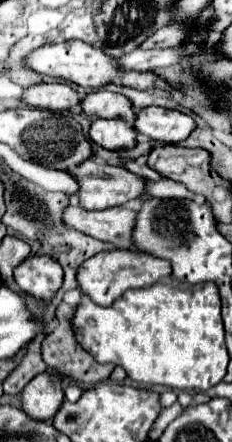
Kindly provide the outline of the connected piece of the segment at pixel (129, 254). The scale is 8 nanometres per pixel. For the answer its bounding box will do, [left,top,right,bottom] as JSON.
[77,249,171,305]

